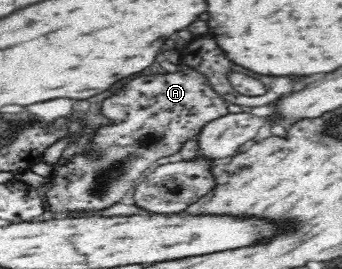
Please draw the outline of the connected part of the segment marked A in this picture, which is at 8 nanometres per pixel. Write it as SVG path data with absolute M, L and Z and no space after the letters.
M182 66L181 71L176 73L148 74L134 78L124 86L120 94L114 94L102 102L102 114L112 123L100 127L92 139L93 148L99 152L91 155L79 153L68 159L66 164L54 166L51 175L48 176L50 189L46 194L52 212L61 216L74 210L102 210L118 203L118 200L124 198L126 192L133 187L134 180L142 179L144 173L152 168L158 158L176 154L182 148L182 144L188 138L198 135L205 124L226 116L227 105L228 101L212 89L208 79L204 79L198 71L190 67Z

